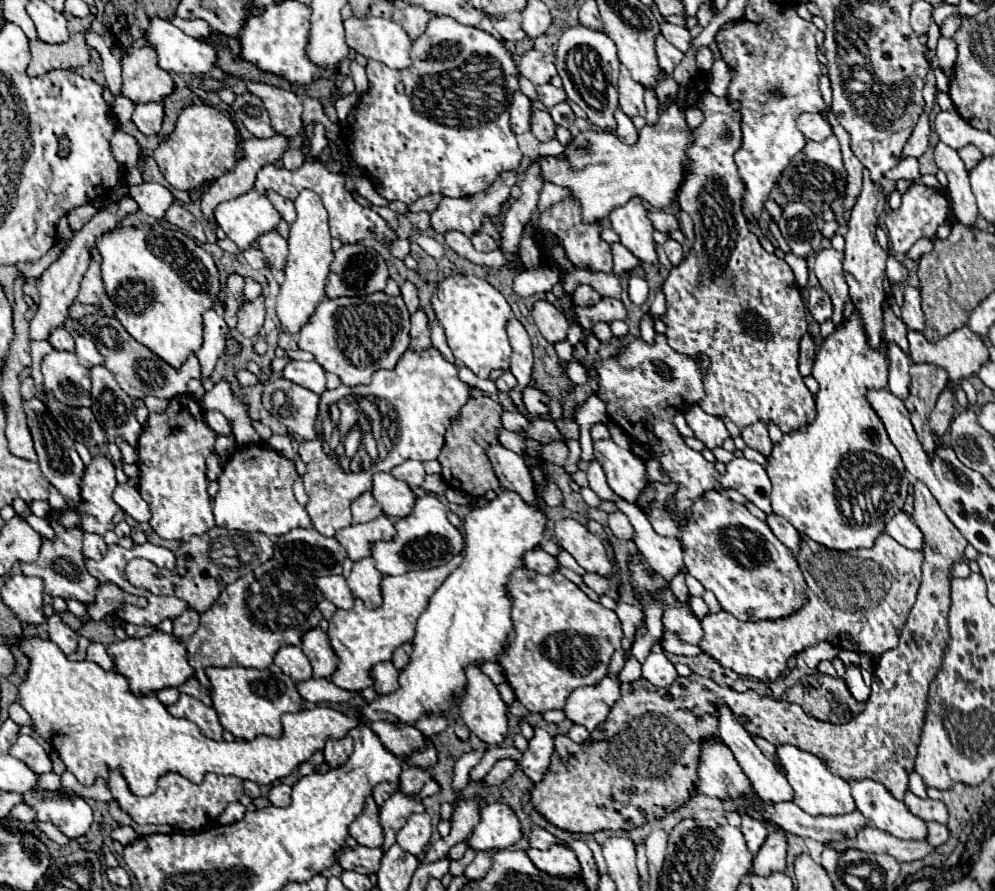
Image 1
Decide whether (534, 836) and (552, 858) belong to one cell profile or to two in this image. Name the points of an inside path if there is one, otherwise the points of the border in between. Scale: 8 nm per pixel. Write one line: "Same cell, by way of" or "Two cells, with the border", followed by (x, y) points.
Two cells, with the border (530, 848), (537, 848), (546, 851), (547, 849), (552, 848), (553, 845), (569, 845)

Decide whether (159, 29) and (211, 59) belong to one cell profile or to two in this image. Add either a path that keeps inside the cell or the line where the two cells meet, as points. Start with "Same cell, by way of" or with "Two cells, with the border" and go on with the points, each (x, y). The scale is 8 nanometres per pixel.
Same cell, by way of (205, 61)

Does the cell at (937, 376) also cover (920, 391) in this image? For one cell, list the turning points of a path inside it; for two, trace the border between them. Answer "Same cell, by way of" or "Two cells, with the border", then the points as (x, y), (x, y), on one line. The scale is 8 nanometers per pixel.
Same cell, by way of (925, 381)

